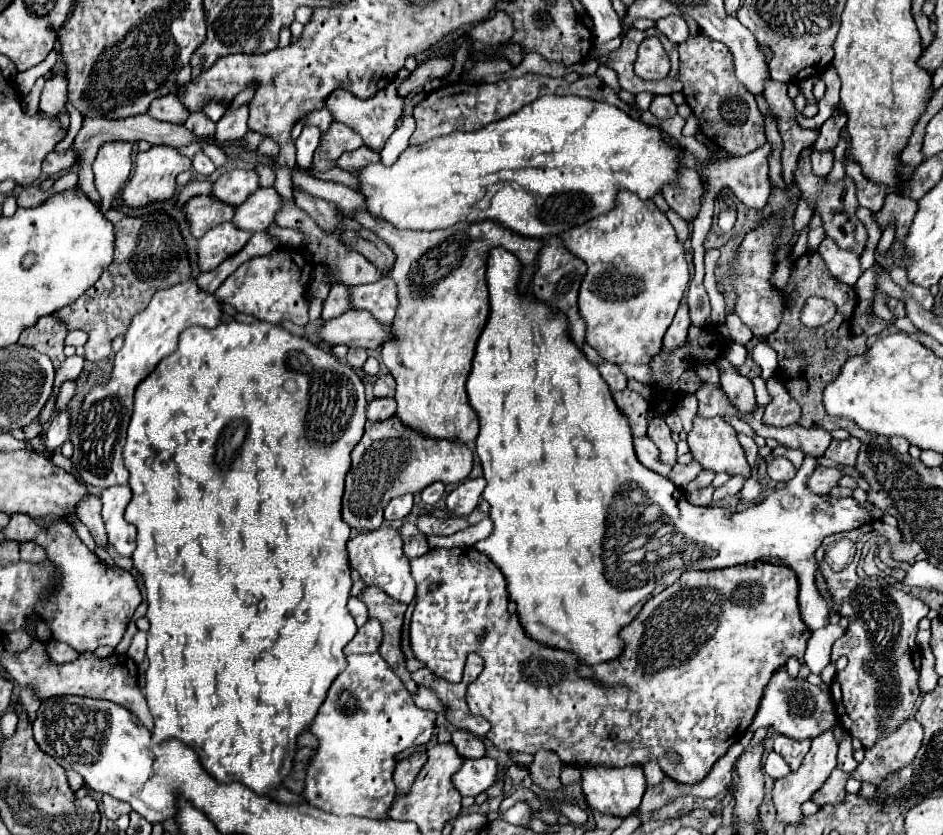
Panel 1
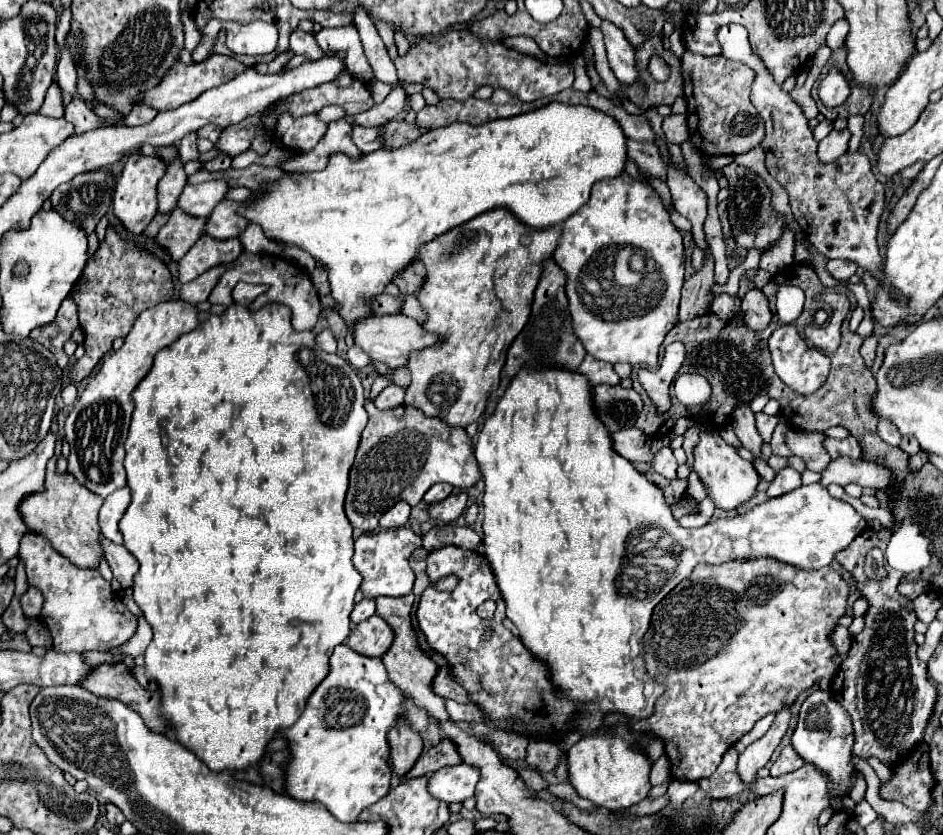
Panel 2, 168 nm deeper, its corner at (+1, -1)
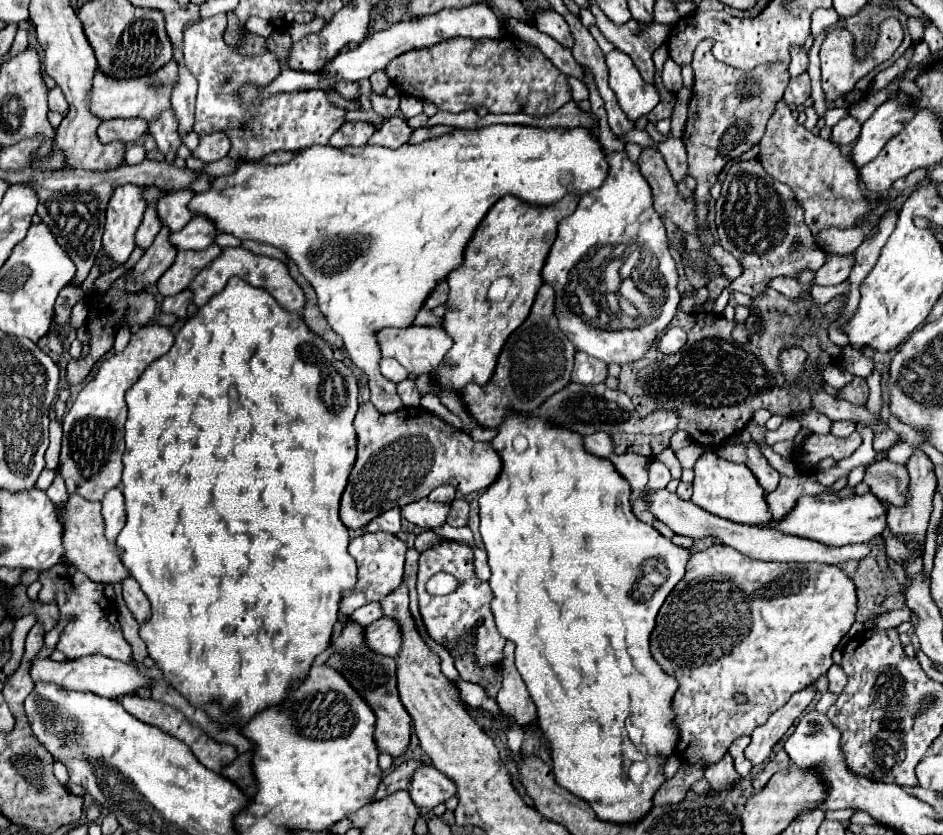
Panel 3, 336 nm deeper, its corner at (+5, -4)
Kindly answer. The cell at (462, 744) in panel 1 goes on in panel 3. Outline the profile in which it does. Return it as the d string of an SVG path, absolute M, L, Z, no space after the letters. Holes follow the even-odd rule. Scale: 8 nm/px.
M406 760L406 762L402 762L394 772L390 772L390 774L386 774L382 778L374 800L376 798L380 800L384 796L390 796L396 790L408 790L408 784L412 782L412 776L414 776L414 772L418 768L422 768L422 762L420 760Z

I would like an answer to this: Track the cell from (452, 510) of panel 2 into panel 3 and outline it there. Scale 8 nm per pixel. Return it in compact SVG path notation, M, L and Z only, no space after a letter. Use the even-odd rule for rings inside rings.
M426 498L418 500L418 502L412 502L408 506L402 508L402 516L420 526L422 530L432 530L432 528L438 528L442 524L446 524L446 518L450 514L450 504L442 504L442 502L430 502Z

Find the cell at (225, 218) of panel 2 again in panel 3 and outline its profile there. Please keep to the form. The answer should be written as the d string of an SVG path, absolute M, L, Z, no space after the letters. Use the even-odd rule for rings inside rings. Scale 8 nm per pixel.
M198 214L186 224L186 228L172 232L170 242L178 250L204 250L214 244L216 236L218 236L218 230L216 230L214 222L210 218Z

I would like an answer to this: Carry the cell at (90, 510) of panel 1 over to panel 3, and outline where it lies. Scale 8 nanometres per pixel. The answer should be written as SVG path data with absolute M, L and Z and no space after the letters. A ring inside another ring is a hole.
M124 578L122 580L122 596L124 596L128 608L132 610L134 618L138 622L142 622L142 620L146 620L150 616L150 602L144 596L140 584L134 578Z

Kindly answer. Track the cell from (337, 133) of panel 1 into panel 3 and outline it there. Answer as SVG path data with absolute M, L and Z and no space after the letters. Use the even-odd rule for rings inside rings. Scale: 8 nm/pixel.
M392 116L392 118L386 118L384 124L378 126L378 130L368 140L368 144L386 146L386 148L398 148L398 146L408 142L410 132L412 130L410 130L410 126L406 124L406 120L402 116Z

